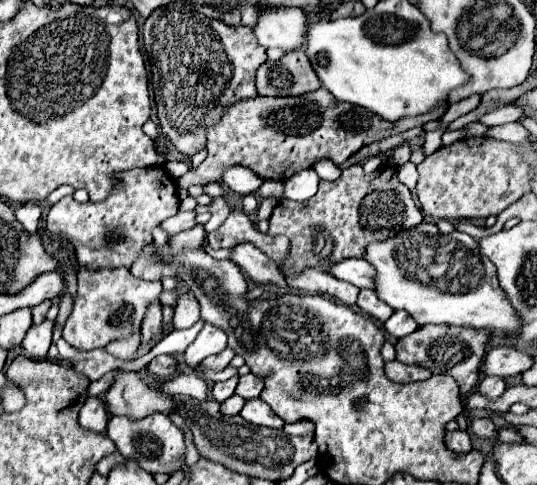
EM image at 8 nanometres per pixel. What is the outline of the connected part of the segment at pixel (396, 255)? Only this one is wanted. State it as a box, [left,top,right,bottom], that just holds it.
[330,222,520,338]

